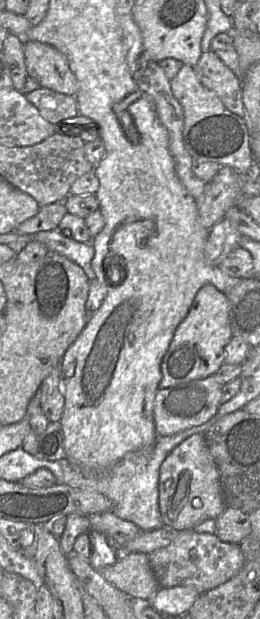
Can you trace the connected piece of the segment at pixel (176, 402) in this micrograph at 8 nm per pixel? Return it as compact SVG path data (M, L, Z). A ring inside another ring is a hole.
M210 375L175 387L159 388L156 392L153 411L156 433L159 436L170 436L210 420L222 403L223 386L217 381L215 375Z

